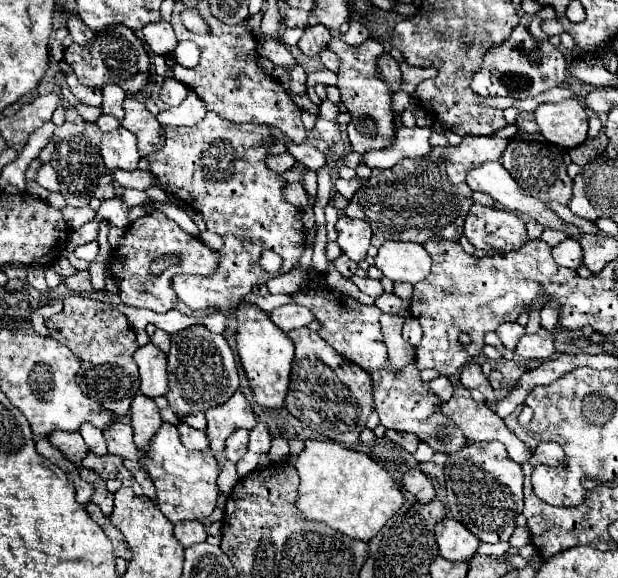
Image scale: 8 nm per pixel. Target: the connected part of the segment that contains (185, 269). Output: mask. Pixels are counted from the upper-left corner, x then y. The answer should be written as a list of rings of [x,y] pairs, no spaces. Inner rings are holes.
[[[155,210],[139,220],[133,222],[133,226],[129,226],[127,234],[125,234],[125,242],[123,246],[119,246],[113,252],[111,258],[111,268],[113,274],[119,278],[119,296],[123,300],[123,304],[133,306],[133,308],[149,308],[153,312],[167,312],[167,310],[179,310],[183,314],[203,314],[203,312],[215,312],[213,308],[207,310],[197,310],[193,312],[191,308],[187,308],[177,294],[171,288],[171,278],[175,274],[199,274],[199,276],[211,276],[215,274],[215,268],[219,266],[219,252],[207,248],[201,240],[193,238],[191,234],[187,234],[185,230],[179,228],[179,224],[175,224],[173,220],[169,220],[163,212]],[[163,254],[177,254],[179,256],[179,268],[169,268],[165,270],[165,274],[161,276],[153,276],[149,266],[155,258],[163,256]]]

